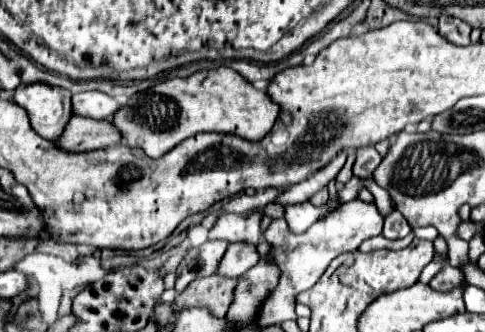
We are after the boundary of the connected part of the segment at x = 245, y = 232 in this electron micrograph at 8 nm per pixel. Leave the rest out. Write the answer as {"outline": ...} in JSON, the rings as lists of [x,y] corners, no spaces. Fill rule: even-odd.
{"outline":[[[260,209],[258,213],[250,213],[250,215],[220,215],[216,219],[216,223],[212,225],[208,239],[220,239],[226,243],[252,243],[257,245],[263,236],[260,228],[260,217],[264,215],[264,211]]]}

